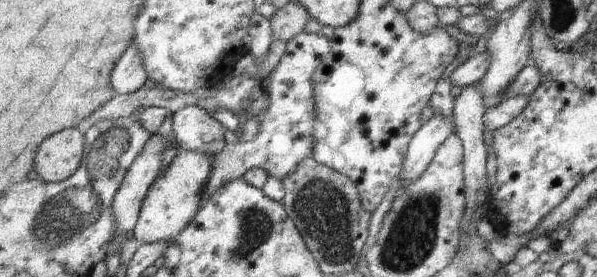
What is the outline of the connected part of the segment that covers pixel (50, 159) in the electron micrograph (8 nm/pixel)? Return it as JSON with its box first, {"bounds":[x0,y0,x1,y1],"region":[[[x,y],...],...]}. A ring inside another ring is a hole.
{"bounds":[35,129,85,182],"region":[[[64,129],[45,139],[37,151],[35,172],[46,182],[62,182],[73,177],[85,155],[85,134],[79,129]]]}

